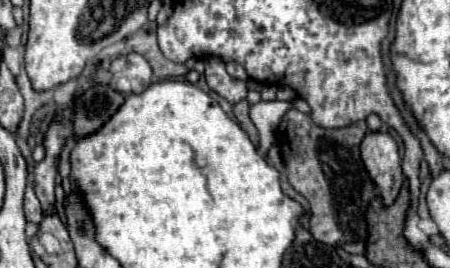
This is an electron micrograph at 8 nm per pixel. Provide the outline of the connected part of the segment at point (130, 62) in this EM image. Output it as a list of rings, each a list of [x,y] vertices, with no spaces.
[[[134,52],[128,56],[118,56],[112,62],[110,72],[112,72],[110,86],[124,94],[140,94],[152,82],[152,68],[148,60]]]

